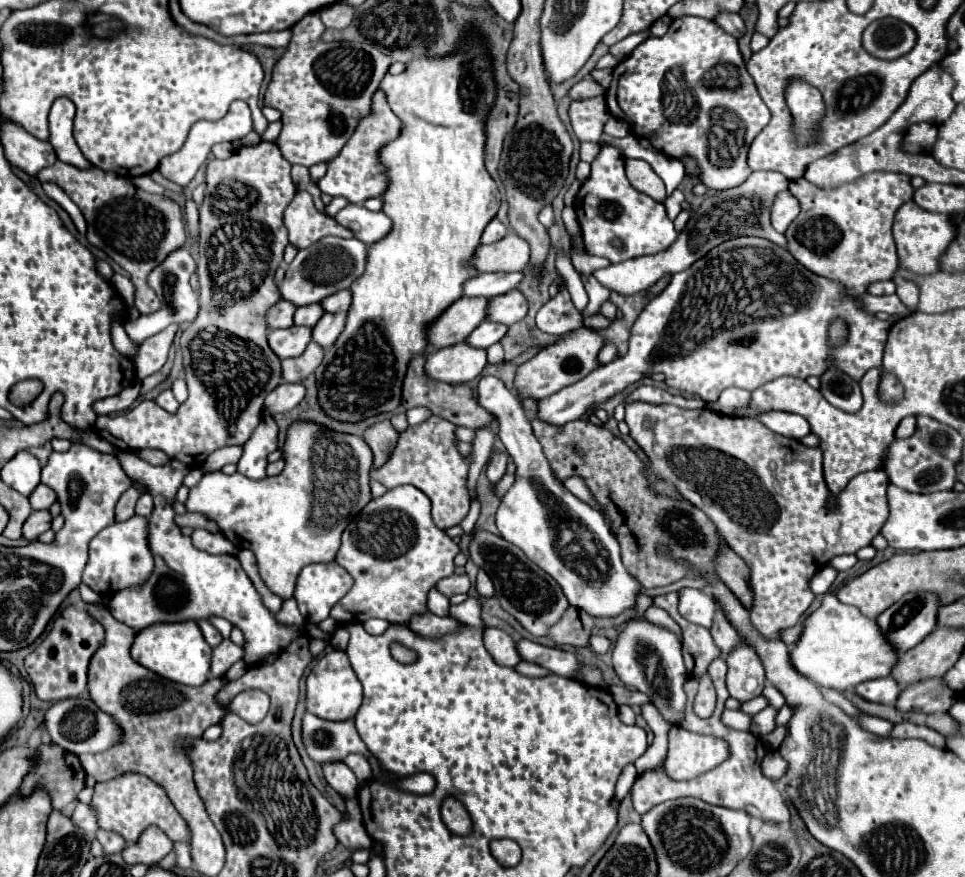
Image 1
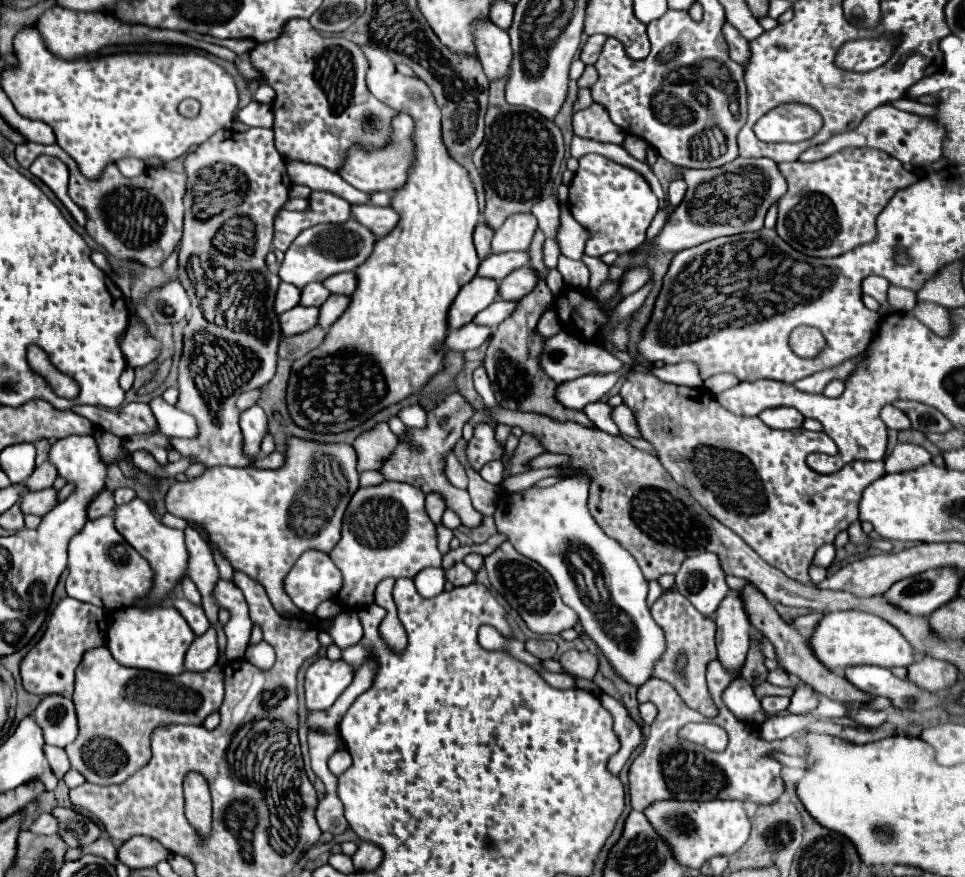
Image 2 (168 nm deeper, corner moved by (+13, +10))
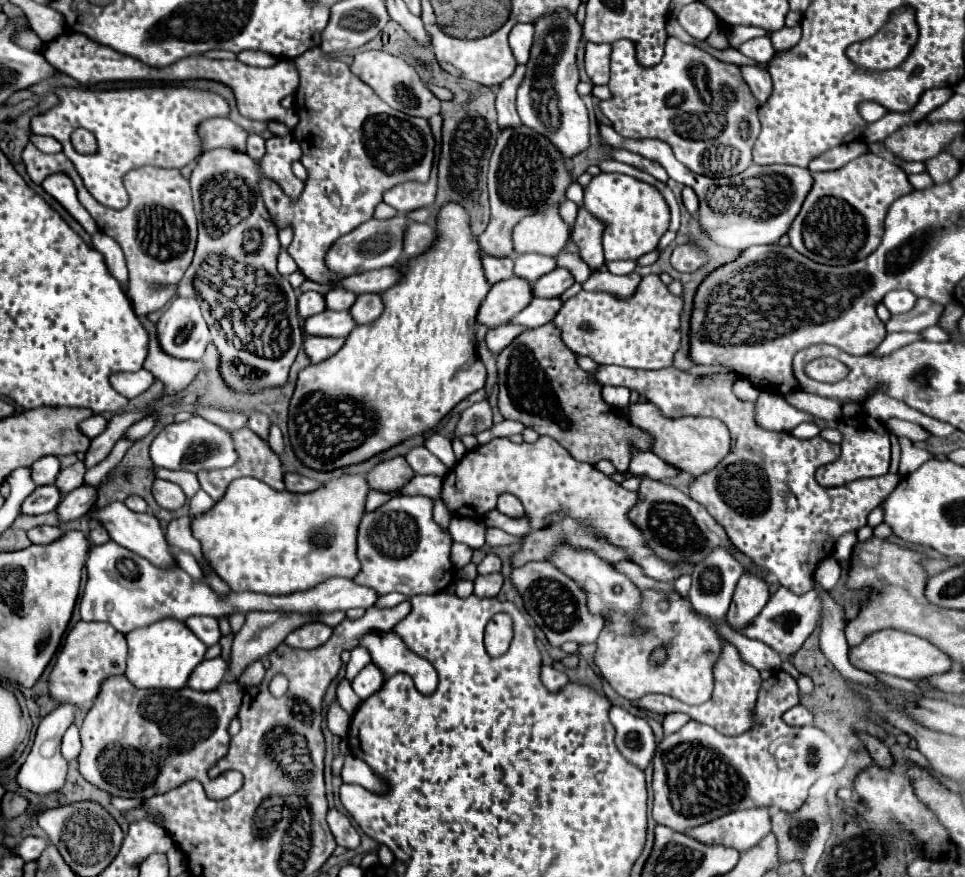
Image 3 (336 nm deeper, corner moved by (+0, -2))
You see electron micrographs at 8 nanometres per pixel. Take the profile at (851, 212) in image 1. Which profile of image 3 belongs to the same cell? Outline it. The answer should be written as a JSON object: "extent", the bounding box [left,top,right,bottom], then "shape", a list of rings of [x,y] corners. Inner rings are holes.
{"extent":[787,152,915,266],"shape":[[[871,152],[851,160],[839,170],[811,172],[811,176],[811,192],[807,194],[801,212],[793,220],[787,234],[797,252],[829,266],[851,264],[875,252],[881,244],[887,208],[899,196],[907,196],[915,190],[899,166]]]}

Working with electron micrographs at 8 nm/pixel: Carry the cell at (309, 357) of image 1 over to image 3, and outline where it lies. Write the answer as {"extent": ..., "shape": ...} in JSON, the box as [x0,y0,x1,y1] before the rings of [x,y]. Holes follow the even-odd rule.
{"extent":[303,336,345,364],"shape":[[[307,336],[303,350],[309,356],[311,364],[319,364],[339,352],[339,348],[345,344],[345,338],[319,338],[319,336]]]}

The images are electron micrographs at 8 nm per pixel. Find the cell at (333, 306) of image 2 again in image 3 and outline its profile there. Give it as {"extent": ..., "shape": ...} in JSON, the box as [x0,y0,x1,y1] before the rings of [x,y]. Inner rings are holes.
{"extent":[349,294,383,326],"shape":[[[379,294],[357,296],[355,304],[349,308],[349,314],[351,314],[351,318],[355,320],[357,326],[377,320],[381,312],[383,312],[383,302],[381,302]]]}

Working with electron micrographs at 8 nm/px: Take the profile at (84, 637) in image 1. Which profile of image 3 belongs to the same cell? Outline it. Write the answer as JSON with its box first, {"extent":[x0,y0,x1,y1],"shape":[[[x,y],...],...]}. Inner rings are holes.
{"extent":[47,620,127,710],"shape":[[[79,620],[65,636],[65,644],[53,664],[53,670],[47,678],[49,696],[59,704],[73,704],[85,710],[93,704],[99,686],[105,678],[123,674],[127,660],[127,642],[125,634],[117,632],[107,622],[85,622]]]}

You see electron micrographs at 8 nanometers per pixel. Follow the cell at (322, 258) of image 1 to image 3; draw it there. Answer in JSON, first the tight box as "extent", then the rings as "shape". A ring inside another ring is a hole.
{"extent":[325,216,407,276],"shape":[[[395,216],[389,220],[369,220],[365,224],[361,224],[359,228],[355,228],[353,232],[341,236],[325,254],[325,266],[329,268],[329,272],[333,272],[335,276],[353,276],[359,272],[369,272],[369,270],[379,270],[379,268],[387,268],[399,262],[399,258],[403,256],[403,230],[407,226],[407,218],[405,216]]]}

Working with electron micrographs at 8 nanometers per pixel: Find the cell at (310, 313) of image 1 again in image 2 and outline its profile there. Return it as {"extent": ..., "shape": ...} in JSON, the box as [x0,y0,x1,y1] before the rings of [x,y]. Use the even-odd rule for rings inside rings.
{"extent":[300,284,330,306],"shape":[[[306,284],[306,288],[302,288],[300,304],[302,306],[322,306],[328,296],[330,292],[326,292],[324,284]]]}

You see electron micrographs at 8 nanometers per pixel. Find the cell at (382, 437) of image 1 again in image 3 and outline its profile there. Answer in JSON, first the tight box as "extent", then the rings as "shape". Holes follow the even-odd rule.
{"extent":[367,456,415,492],"shape":[[[395,456],[391,460],[383,460],[377,466],[373,466],[373,470],[367,474],[367,482],[375,490],[393,492],[403,484],[407,484],[413,476],[415,472],[407,464],[407,460],[403,456]]]}

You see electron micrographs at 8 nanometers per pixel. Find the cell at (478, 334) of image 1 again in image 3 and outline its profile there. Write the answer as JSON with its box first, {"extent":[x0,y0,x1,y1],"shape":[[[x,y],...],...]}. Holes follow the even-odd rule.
{"extent":[511,298,563,328],"shape":[[[535,298],[535,300],[529,302],[527,308],[523,308],[517,316],[513,316],[511,324],[519,324],[519,326],[525,326],[525,328],[543,326],[543,324],[547,324],[547,322],[551,322],[555,318],[561,304],[563,302],[559,298],[551,298],[551,300]]]}

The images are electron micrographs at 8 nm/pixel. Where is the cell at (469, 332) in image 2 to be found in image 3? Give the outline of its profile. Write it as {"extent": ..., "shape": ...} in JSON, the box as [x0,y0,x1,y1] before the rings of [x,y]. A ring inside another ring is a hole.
{"extent":[485,324,525,354],"shape":[[[503,324],[503,326],[497,326],[497,328],[491,328],[485,336],[485,342],[487,342],[487,348],[493,352],[493,354],[499,354],[505,346],[509,346],[513,342],[513,338],[517,338],[525,328],[521,326],[513,326],[513,324]]]}

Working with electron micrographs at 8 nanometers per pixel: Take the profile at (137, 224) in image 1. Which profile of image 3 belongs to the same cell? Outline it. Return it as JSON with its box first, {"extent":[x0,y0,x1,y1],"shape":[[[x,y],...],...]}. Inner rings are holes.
{"extent":[23,144,197,316],"shape":[[[27,144],[23,150],[23,162],[27,166],[27,174],[35,184],[41,184],[43,178],[55,172],[65,172],[71,176],[71,180],[77,186],[79,202],[85,206],[85,210],[93,216],[99,230],[103,234],[109,234],[117,244],[121,246],[127,268],[129,268],[129,300],[133,304],[133,310],[137,316],[151,314],[159,308],[163,308],[169,300],[169,292],[155,292],[153,284],[165,282],[165,284],[177,284],[185,270],[189,268],[195,252],[197,242],[197,218],[191,202],[191,186],[189,180],[181,176],[179,170],[165,170],[155,166],[143,166],[139,170],[133,170],[125,174],[125,190],[129,194],[129,204],[123,210],[111,210],[107,206],[101,206],[85,188],[81,176],[77,174],[73,162],[63,154],[43,154],[35,146]]]}

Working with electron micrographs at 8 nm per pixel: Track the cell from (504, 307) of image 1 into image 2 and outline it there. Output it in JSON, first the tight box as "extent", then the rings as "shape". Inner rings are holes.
{"extent":[500,266,538,300],"shape":[[[530,266],[518,268],[500,282],[500,298],[502,300],[520,300],[522,296],[530,294],[536,284],[538,284],[538,276]]]}

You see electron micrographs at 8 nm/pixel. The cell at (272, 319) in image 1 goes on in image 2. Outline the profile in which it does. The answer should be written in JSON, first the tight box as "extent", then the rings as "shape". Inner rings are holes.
{"extent":[274,282,300,314],"shape":[[[282,282],[280,288],[278,288],[278,296],[276,296],[274,310],[276,310],[278,314],[282,314],[282,312],[294,308],[298,302],[300,302],[300,288],[296,288],[294,284]]]}

